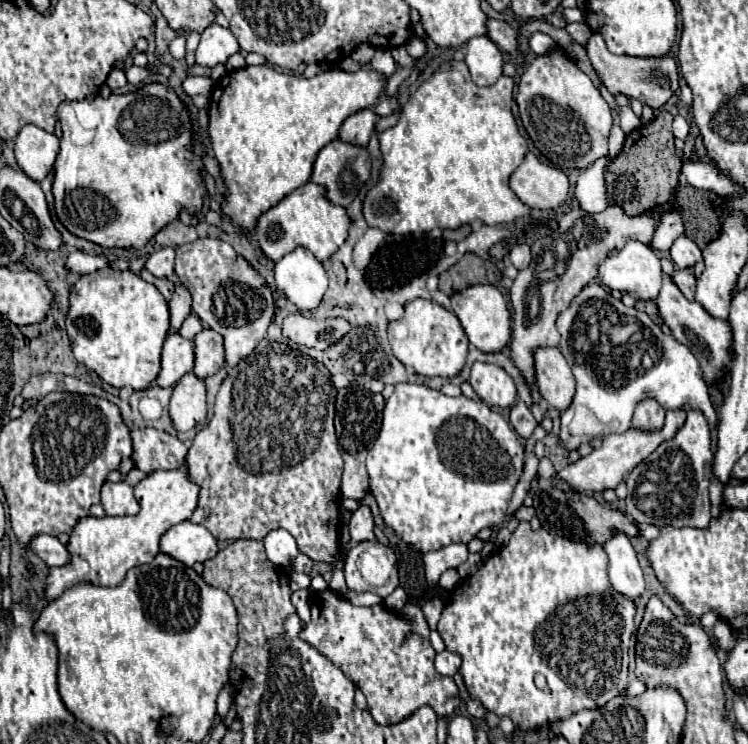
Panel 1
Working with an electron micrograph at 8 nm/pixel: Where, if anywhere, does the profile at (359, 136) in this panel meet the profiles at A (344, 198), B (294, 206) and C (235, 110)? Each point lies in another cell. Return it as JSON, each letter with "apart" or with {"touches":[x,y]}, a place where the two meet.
{"A":{"touches":[351,141]},"B":"apart","C":{"touches":[349,115]}}

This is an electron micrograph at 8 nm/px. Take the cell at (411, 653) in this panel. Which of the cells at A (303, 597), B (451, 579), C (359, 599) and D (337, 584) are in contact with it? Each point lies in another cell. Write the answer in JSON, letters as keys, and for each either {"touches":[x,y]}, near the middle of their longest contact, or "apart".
{"A":{"touches":[310,610]},"B":"apart","C":{"touches":[360,606]},"D":{"touches":[336,592]}}

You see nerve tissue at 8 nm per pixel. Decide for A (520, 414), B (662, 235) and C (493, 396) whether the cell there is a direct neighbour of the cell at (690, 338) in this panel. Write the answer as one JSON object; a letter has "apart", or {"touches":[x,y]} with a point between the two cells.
{"A":"apart","B":"apart","C":"apart"}

